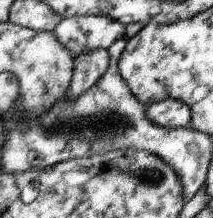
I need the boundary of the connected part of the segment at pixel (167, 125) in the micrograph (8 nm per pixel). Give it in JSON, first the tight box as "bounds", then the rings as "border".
{"bounds":[146,98,193,129],"border":[[[167,98],[153,104],[146,104],[146,117],[164,129],[187,127],[193,118],[192,110],[186,102]]]}

